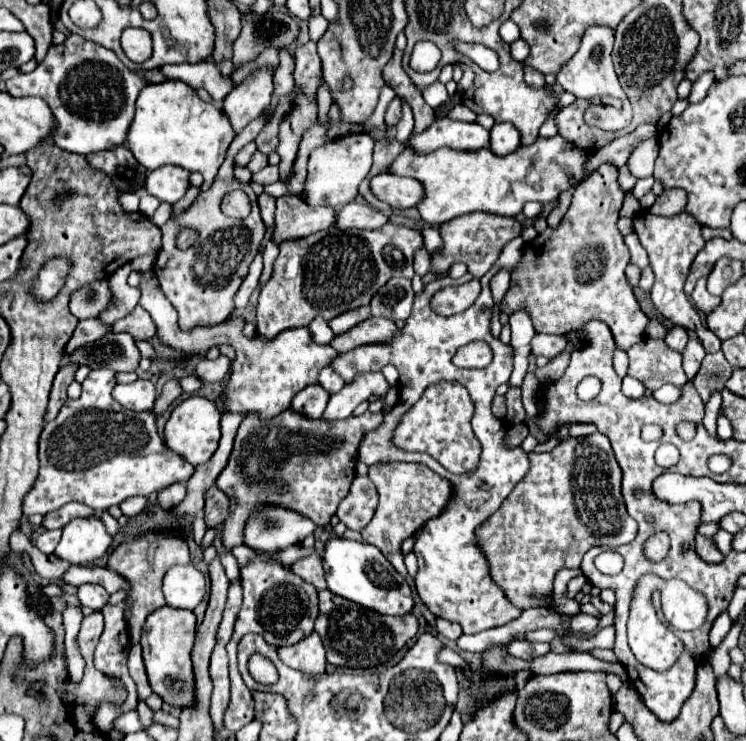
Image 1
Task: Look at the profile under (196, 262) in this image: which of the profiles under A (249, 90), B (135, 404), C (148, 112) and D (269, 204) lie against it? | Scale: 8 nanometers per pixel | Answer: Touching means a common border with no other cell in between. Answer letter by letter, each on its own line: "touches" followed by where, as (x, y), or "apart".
A: touches (249, 122)
B: apart
C: touches (220, 165)
D: touches (260, 212)

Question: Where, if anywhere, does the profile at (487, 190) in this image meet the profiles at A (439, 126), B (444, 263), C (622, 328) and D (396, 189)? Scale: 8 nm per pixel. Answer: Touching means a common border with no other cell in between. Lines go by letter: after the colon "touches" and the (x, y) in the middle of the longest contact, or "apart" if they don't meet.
A: touches (447, 147)
B: touches (477, 211)
C: touches (584, 179)
D: touches (415, 179)

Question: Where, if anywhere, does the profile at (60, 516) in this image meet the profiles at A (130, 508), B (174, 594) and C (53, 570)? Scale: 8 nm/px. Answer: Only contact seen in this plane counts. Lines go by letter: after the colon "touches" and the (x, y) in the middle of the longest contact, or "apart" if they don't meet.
A: apart
B: apart
C: apart

